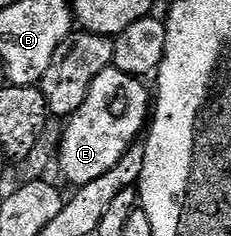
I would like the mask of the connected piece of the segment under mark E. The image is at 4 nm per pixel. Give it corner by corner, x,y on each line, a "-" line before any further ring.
112,67
105,69
95,79
95,83
91,83
91,91
83,107
79,107
79,111
68,118
61,134
59,168
61,167
62,175
73,184
73,187
89,185
95,179
99,179
99,175
111,171
111,167
120,163
125,152
142,136
151,117
151,93
150,90
149,93
145,90
145,85
144,80

